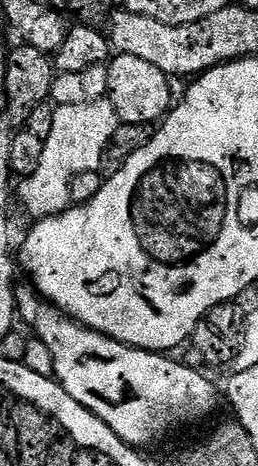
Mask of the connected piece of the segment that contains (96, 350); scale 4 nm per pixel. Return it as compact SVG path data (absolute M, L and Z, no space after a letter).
M26 284L17 290L17 312L20 321L25 321L33 329L35 337L47 344L52 352L56 381L69 393L71 400L79 400L83 408L99 416L99 420L103 420L103 424L107 424L111 432L115 432L115 436L122 438L128 446L149 446L156 438L163 437L168 430L173 430L184 422L197 422L200 418L207 417L217 406L216 388L199 371L192 370L181 362L172 362L169 359L172 357L164 353L140 350L100 334L97 330L89 330L46 302L32 285Z

